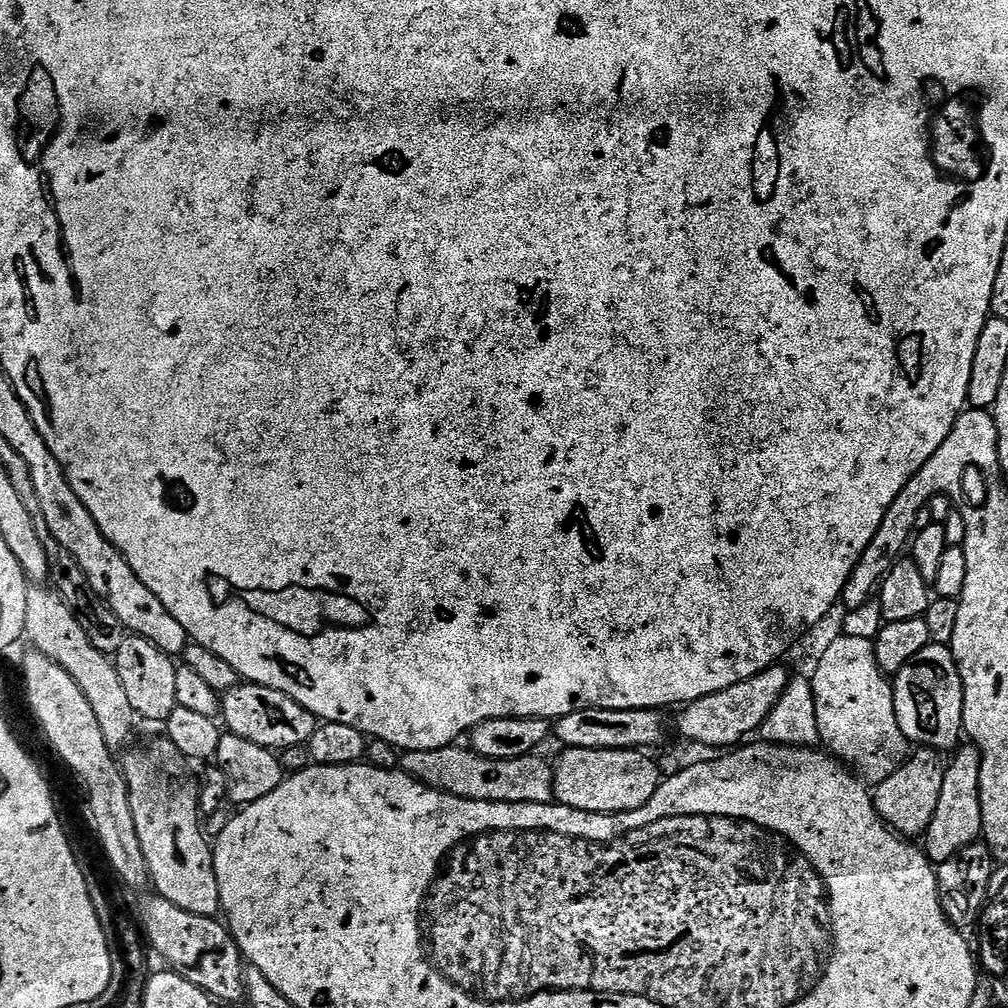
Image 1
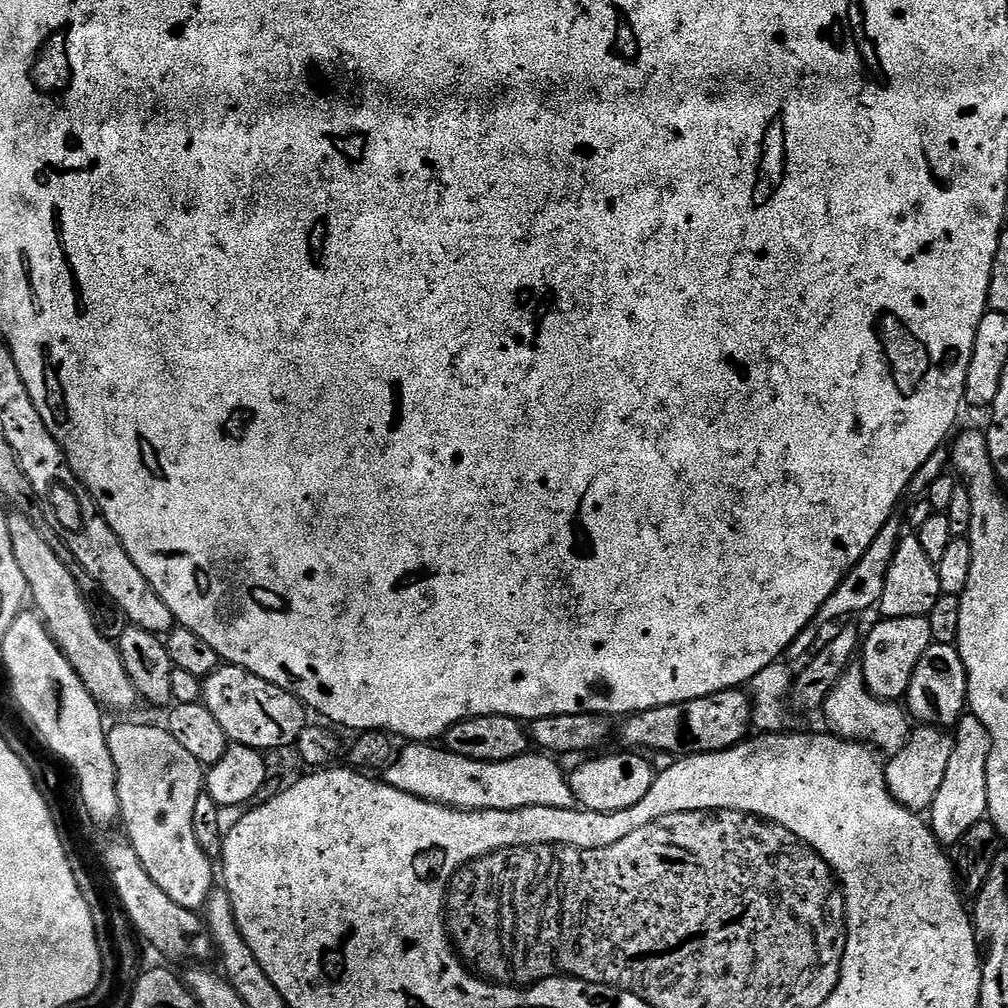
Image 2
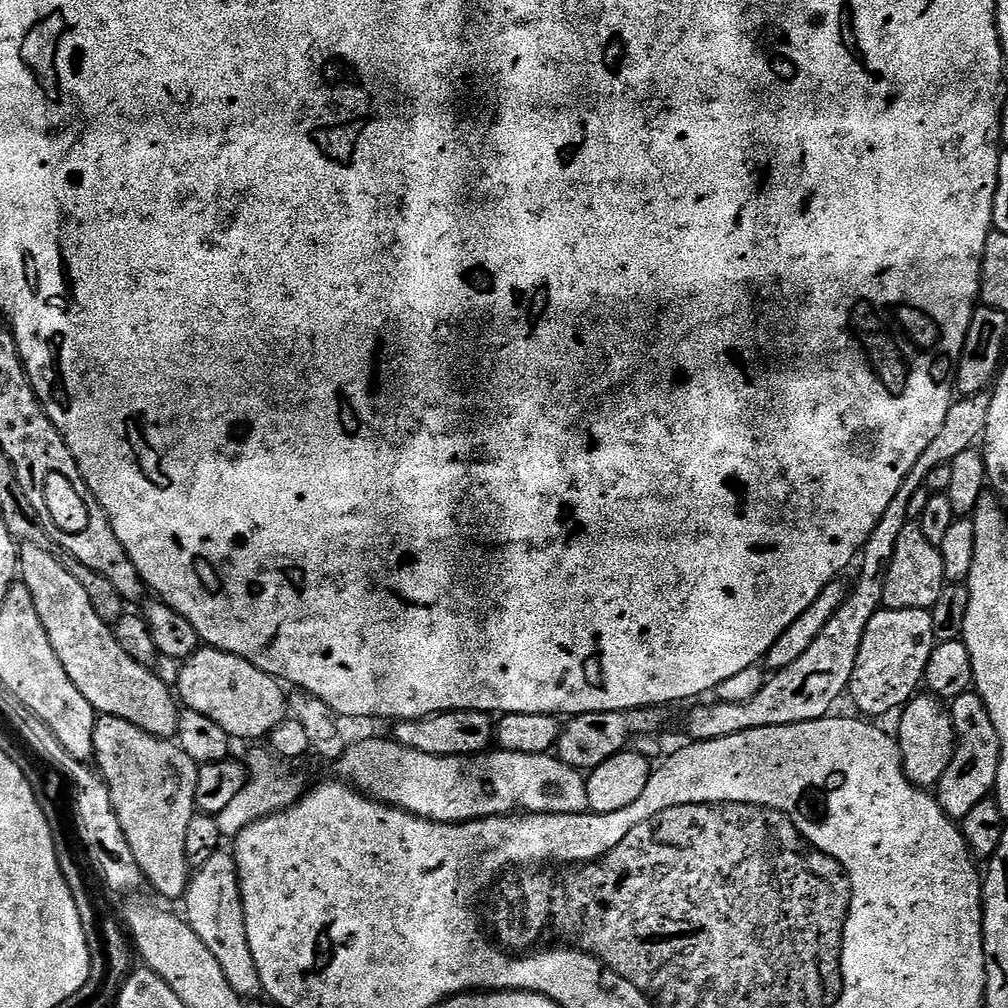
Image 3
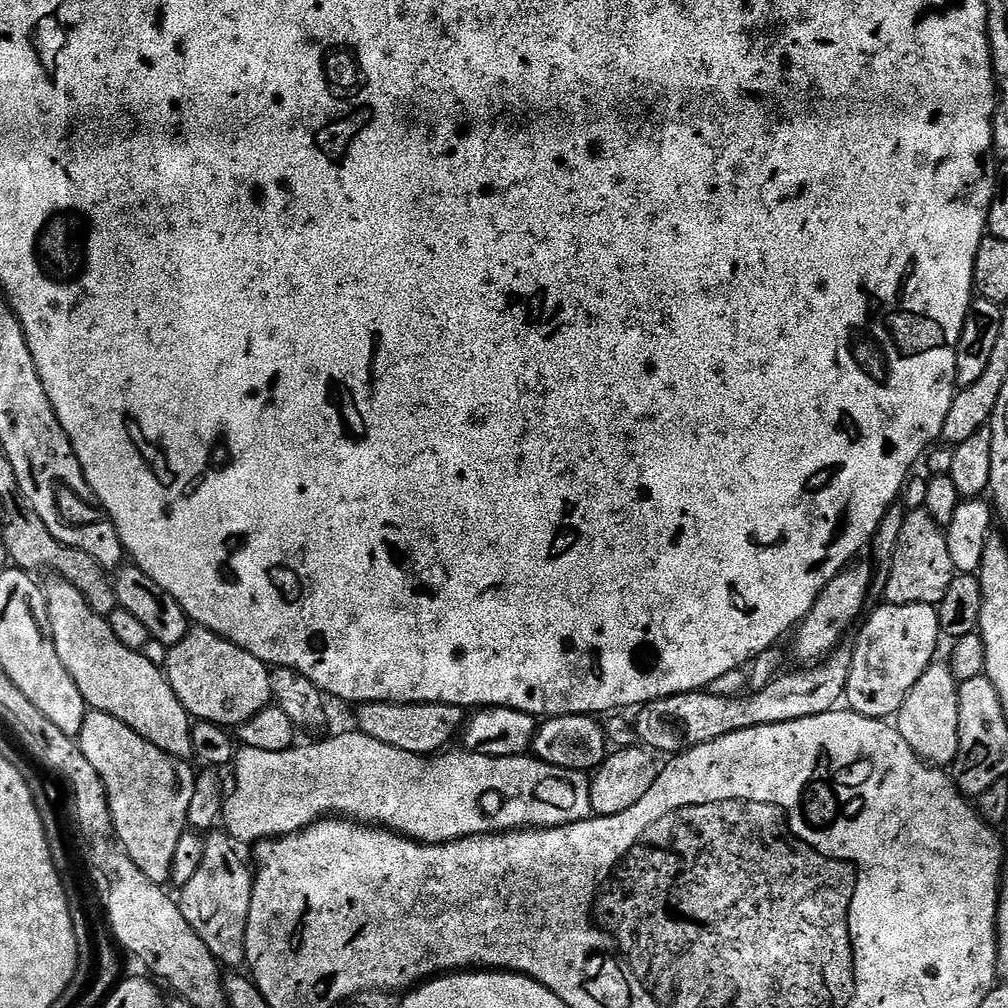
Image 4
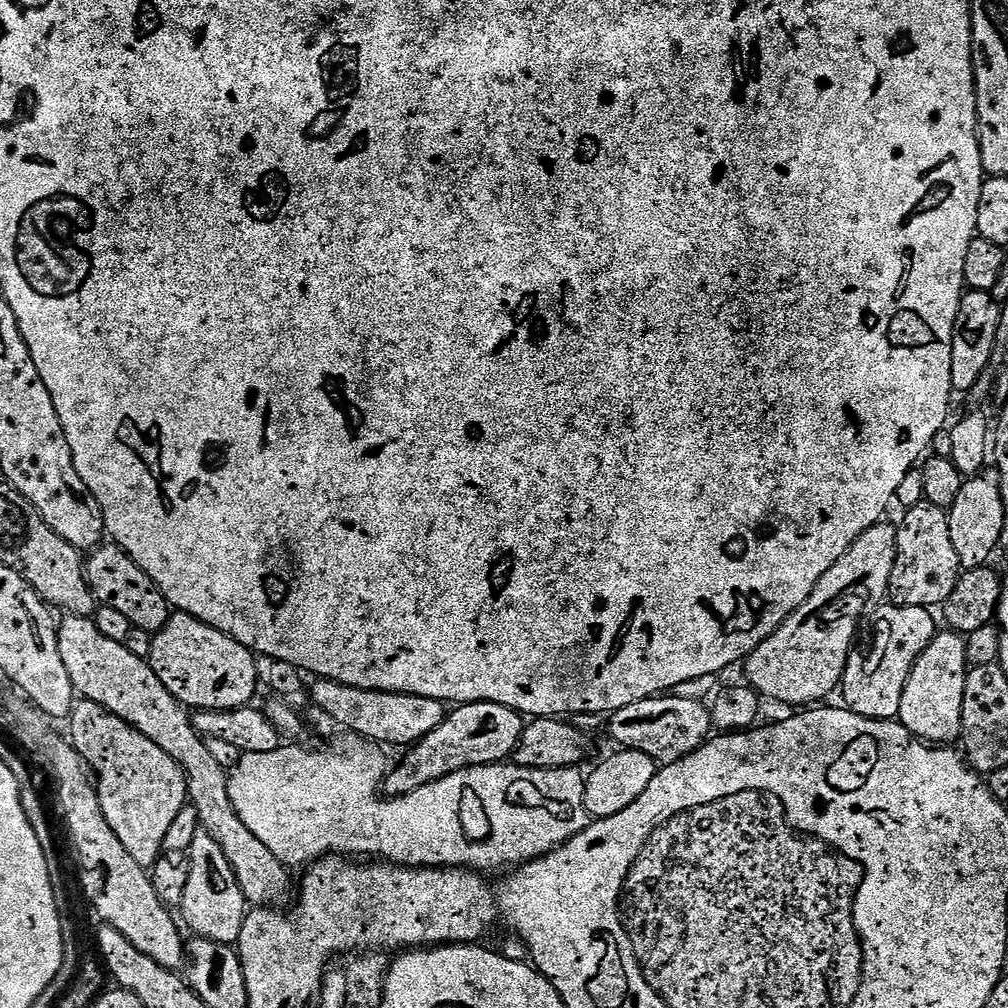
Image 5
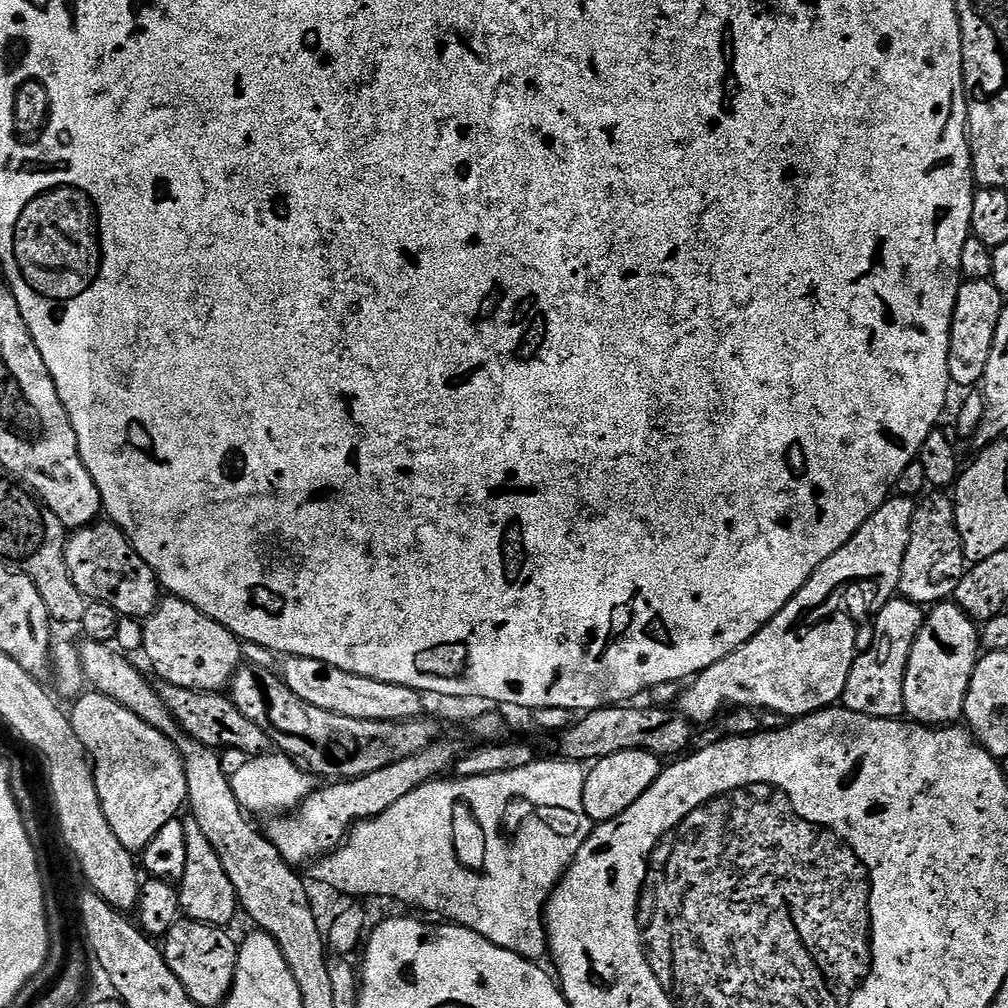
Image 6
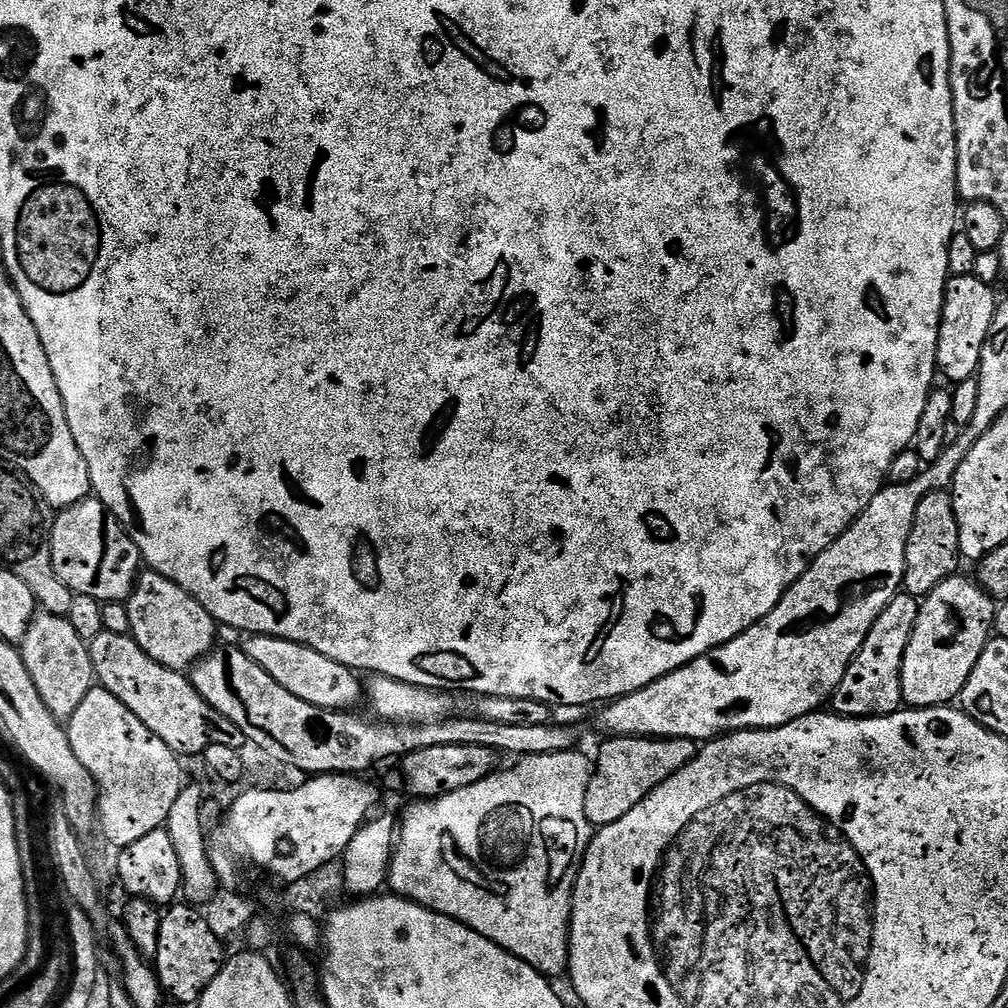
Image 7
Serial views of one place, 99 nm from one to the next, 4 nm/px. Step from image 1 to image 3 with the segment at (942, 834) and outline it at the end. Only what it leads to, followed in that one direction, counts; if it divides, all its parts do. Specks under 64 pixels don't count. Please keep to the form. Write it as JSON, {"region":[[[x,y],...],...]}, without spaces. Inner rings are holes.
{"region":[[[969,690],[957,696],[951,701],[950,711],[952,725],[956,728],[956,753],[940,779],[938,799],[944,813],[960,822],[974,806],[993,795],[1000,765],[1000,739],[982,698],[975,691]]]}

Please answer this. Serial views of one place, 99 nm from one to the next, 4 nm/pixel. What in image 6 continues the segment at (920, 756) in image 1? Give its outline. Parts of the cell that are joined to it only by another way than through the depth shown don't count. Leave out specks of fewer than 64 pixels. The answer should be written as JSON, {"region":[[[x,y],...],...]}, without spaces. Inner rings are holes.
{"region":[[[941,602],[925,615],[924,624],[910,650],[904,675],[904,712],[915,723],[929,726],[948,726],[959,721],[964,714],[964,703],[974,674],[974,666],[982,652],[982,632],[977,621],[961,610],[955,602]]]}

